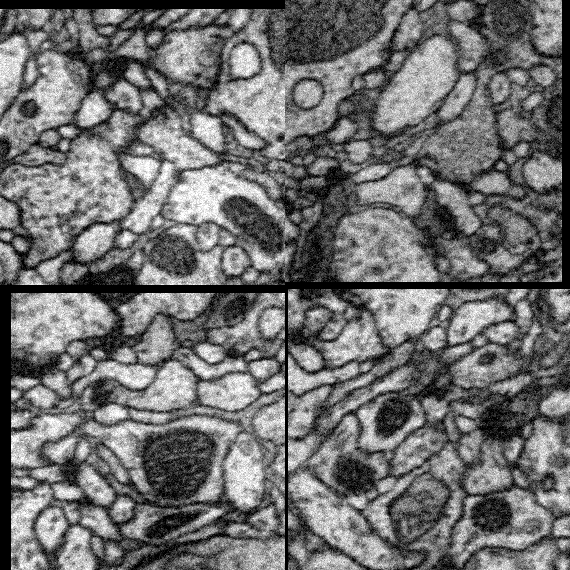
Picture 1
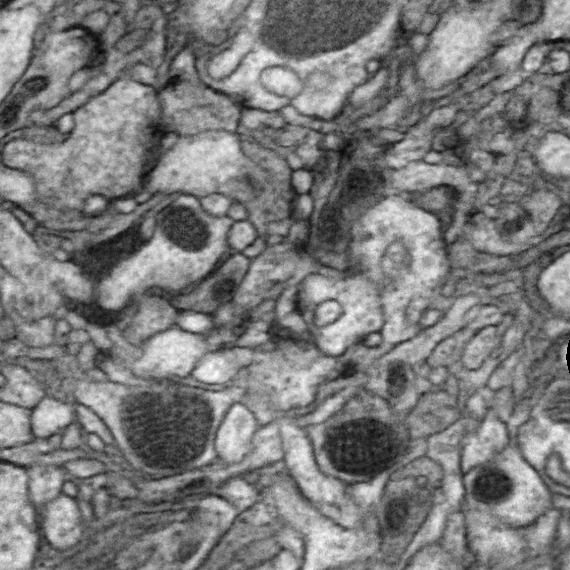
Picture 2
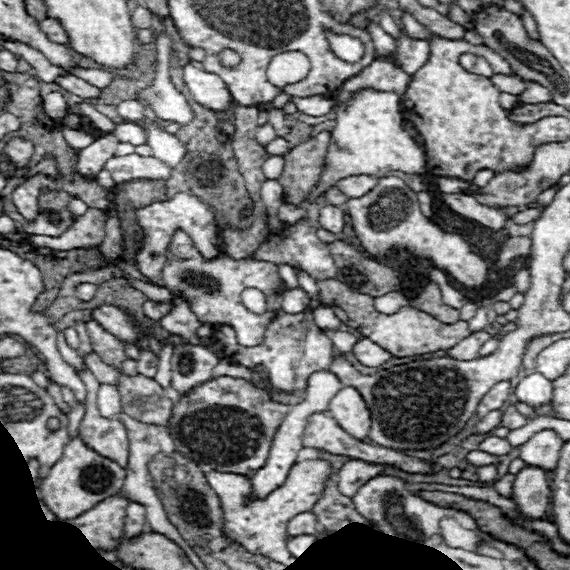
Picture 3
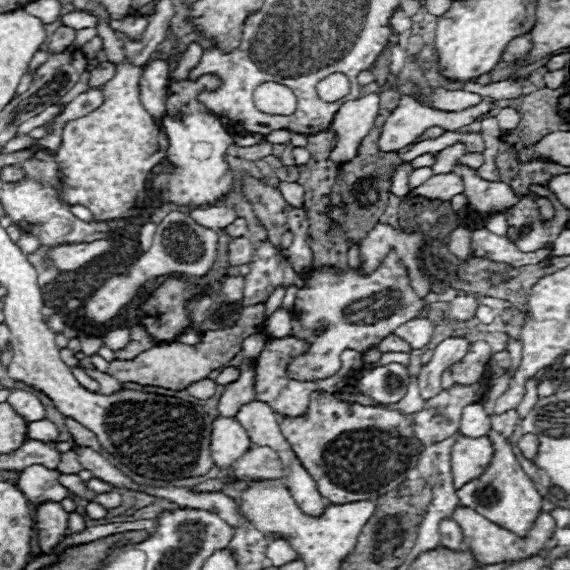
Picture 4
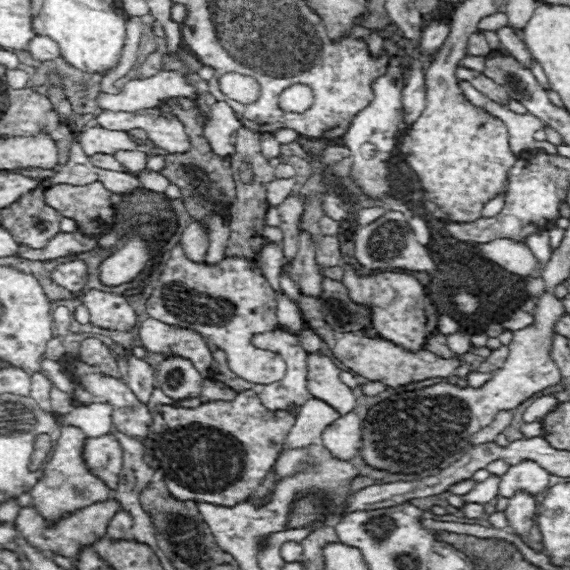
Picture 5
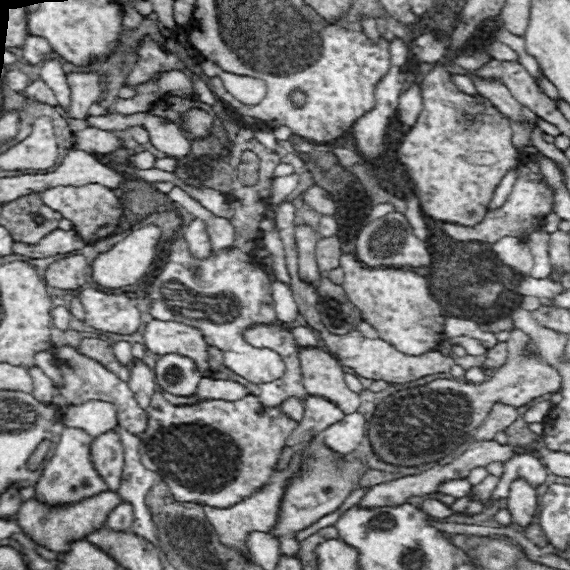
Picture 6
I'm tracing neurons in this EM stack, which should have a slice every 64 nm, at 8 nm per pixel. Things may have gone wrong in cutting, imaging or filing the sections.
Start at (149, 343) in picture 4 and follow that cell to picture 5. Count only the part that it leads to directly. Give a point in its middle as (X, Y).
(437, 343)

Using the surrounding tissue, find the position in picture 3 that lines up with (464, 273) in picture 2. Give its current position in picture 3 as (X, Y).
(114, 268)

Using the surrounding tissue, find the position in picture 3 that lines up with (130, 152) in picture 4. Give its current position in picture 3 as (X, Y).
(435, 114)

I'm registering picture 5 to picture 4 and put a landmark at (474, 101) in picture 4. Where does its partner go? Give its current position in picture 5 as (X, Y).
(95, 101)

